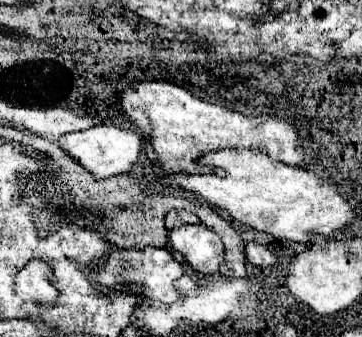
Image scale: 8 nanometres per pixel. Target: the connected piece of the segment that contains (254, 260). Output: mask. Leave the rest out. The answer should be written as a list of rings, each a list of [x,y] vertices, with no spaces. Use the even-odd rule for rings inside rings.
[[[255,242],[245,246],[245,256],[253,266],[259,266],[259,268],[277,264],[277,256],[267,246],[261,246],[261,244],[255,244]]]

